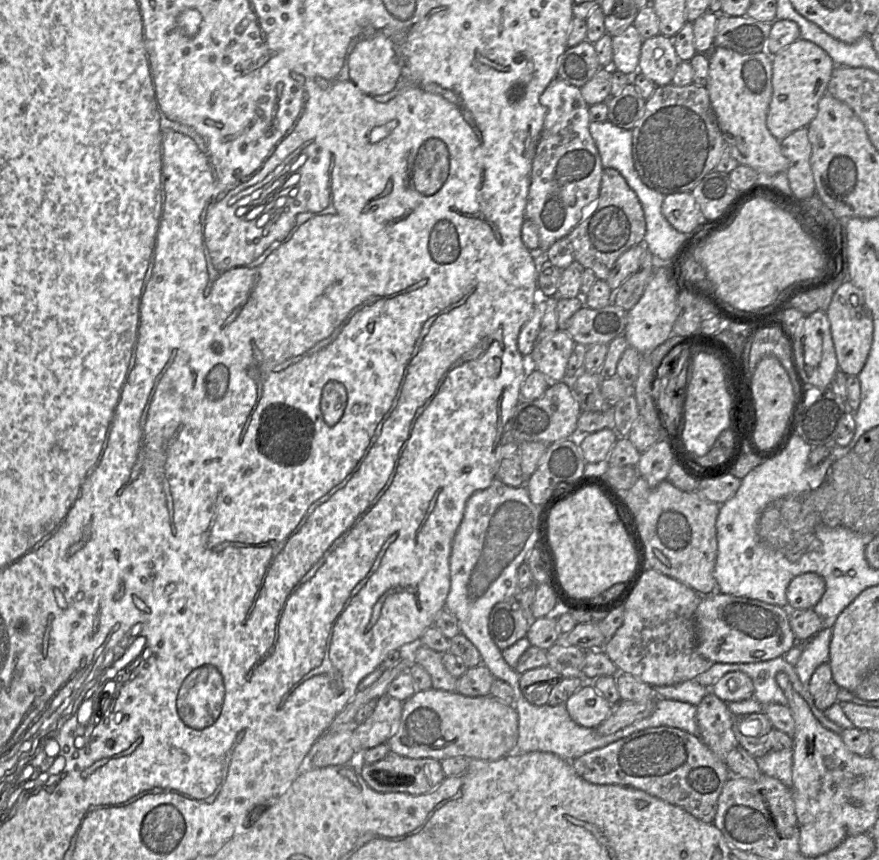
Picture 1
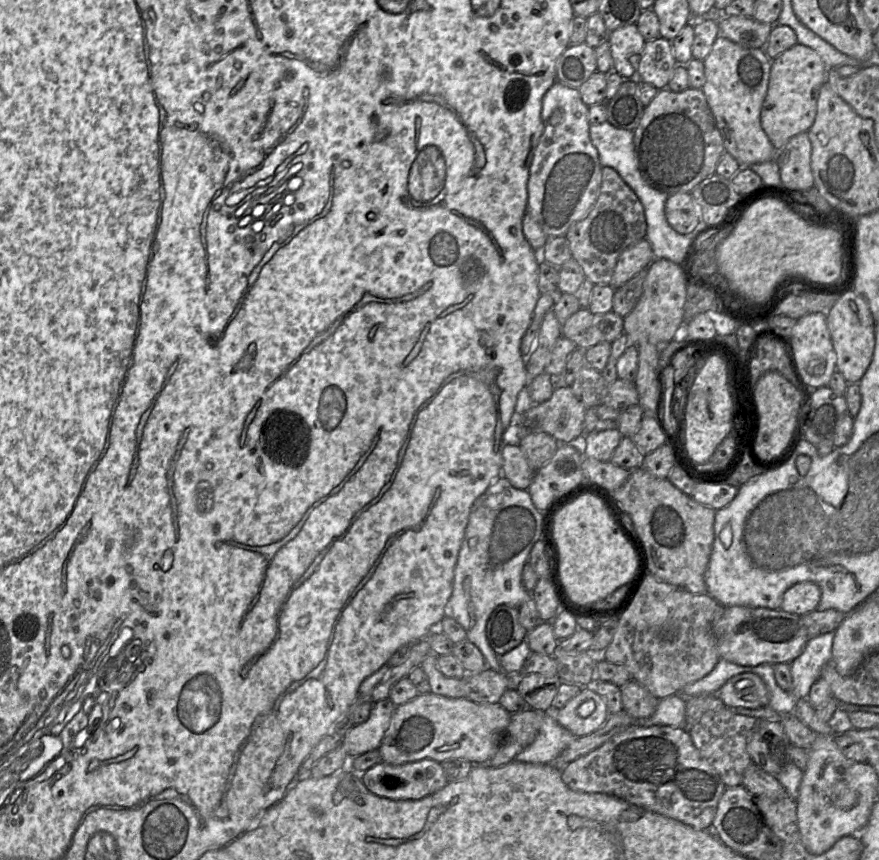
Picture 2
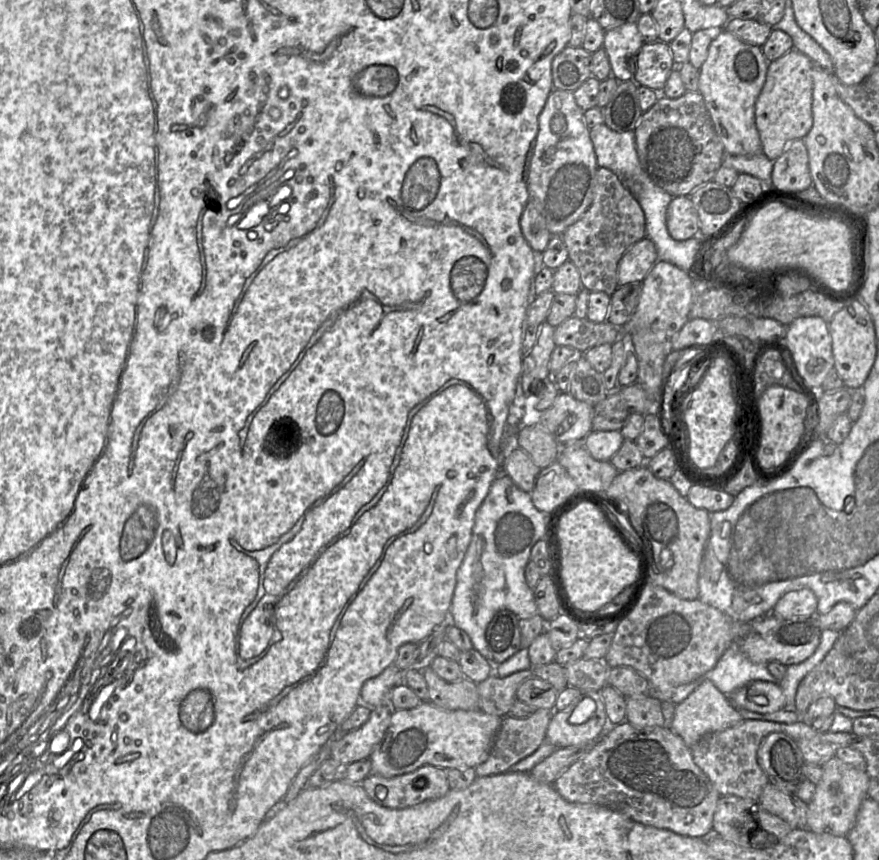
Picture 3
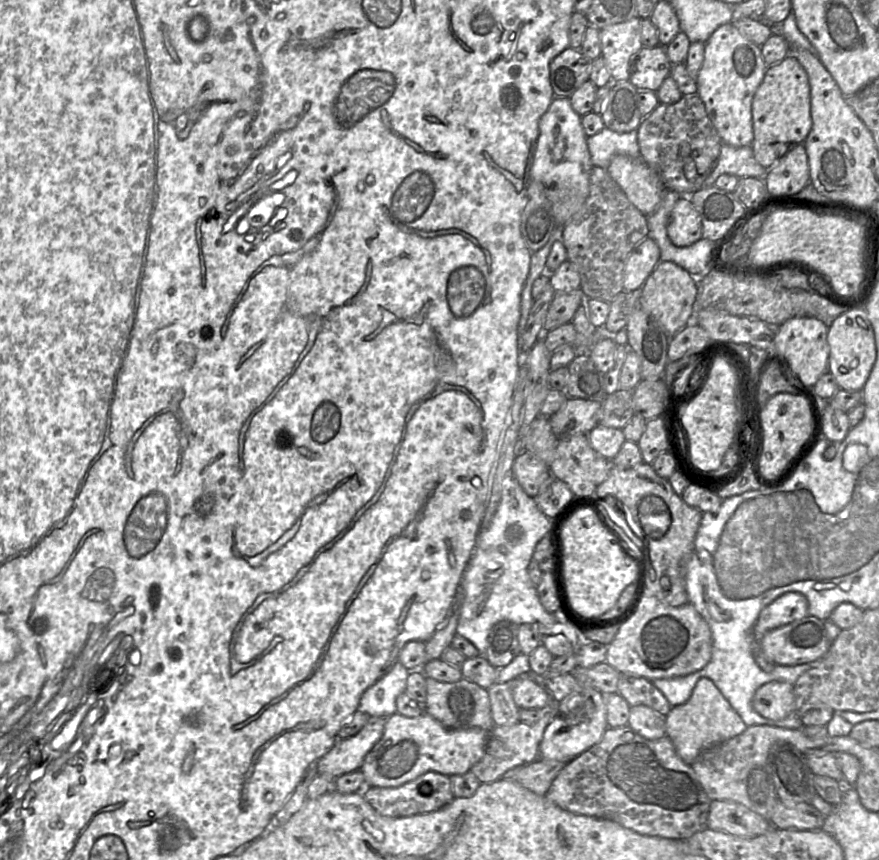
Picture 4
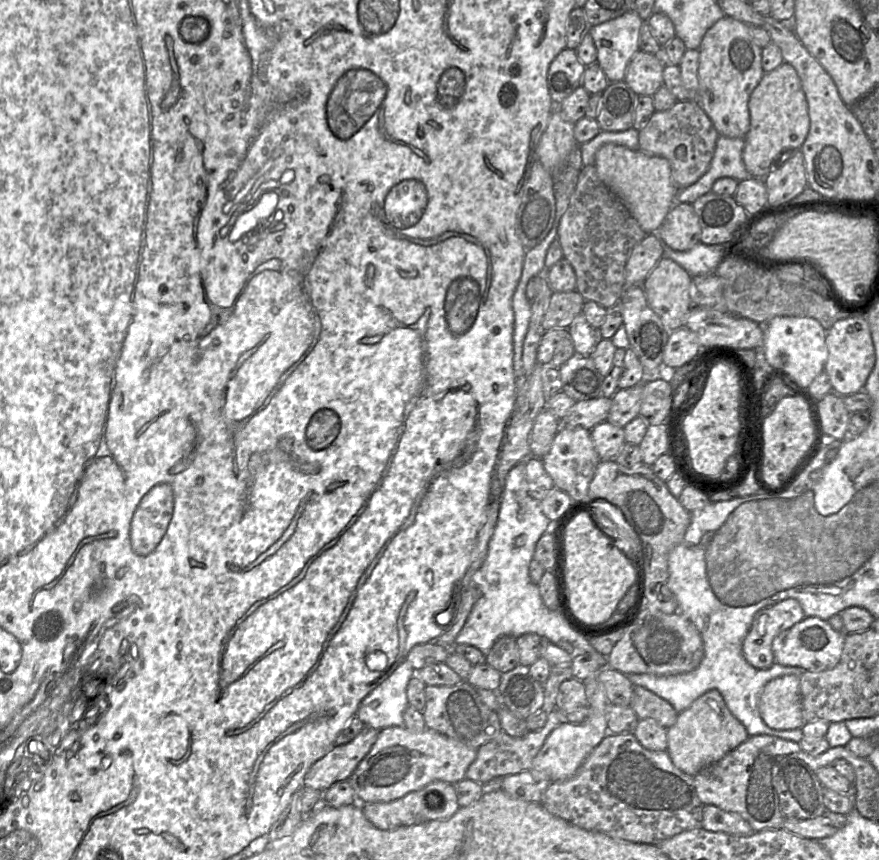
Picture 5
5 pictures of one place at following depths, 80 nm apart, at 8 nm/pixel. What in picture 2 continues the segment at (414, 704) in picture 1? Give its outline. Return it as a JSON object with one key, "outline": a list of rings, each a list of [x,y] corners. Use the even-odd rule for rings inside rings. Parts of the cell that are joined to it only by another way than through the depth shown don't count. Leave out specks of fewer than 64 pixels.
{"outline":[[[433,693],[418,694],[411,701],[396,707],[390,726],[378,748],[382,762],[403,765],[423,759],[443,763],[452,759],[463,759],[473,765],[486,764],[496,753],[511,719],[500,703],[476,703],[467,698],[448,698]]]}

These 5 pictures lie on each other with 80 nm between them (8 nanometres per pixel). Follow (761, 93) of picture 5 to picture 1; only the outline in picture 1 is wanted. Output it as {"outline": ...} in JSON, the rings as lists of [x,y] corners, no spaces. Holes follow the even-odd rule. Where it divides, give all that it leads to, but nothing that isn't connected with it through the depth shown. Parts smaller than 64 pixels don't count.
{"outline":[[[799,38],[773,55],[771,66],[773,92],[766,122],[773,136],[782,141],[794,131],[808,127],[817,116],[819,101],[827,93],[827,86],[835,64],[821,47],[811,41]]]}

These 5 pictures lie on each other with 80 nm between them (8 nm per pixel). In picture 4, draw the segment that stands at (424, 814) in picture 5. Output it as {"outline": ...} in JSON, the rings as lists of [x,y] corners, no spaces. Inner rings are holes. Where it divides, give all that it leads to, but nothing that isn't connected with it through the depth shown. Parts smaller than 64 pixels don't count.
{"outline":[[[432,771],[396,788],[365,786],[362,793],[366,801],[380,815],[393,818],[434,812],[442,809],[454,799],[449,776]]]}

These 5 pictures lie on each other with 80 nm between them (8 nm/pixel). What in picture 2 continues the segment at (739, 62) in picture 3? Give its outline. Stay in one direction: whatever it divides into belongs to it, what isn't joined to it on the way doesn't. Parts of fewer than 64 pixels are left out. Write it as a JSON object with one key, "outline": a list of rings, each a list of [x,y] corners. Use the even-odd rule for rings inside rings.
{"outline":[[[718,36],[708,56],[703,60],[705,83],[701,88],[730,153],[742,166],[776,160],[776,148],[761,125],[761,110],[765,100],[771,59],[762,48],[744,48]]]}

